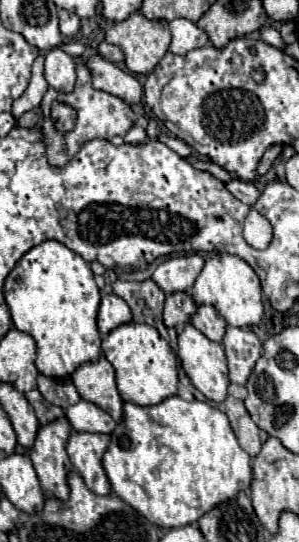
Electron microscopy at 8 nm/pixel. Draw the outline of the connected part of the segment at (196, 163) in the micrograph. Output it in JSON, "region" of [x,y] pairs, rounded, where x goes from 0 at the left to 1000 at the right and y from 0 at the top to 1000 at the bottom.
{"region":[[[625,290],[619,292],[619,295],[629,301],[639,301],[639,304],[645,304],[645,308],[652,308],[656,312],[692,315],[749,338],[763,338],[776,332],[769,321],[749,310],[732,308],[712,299],[679,299],[662,290]]]}

